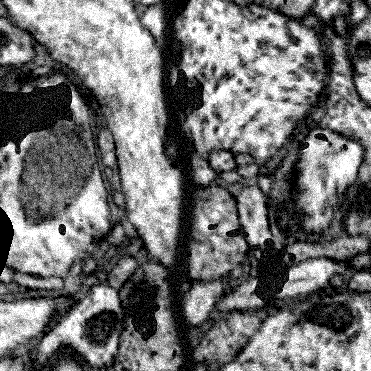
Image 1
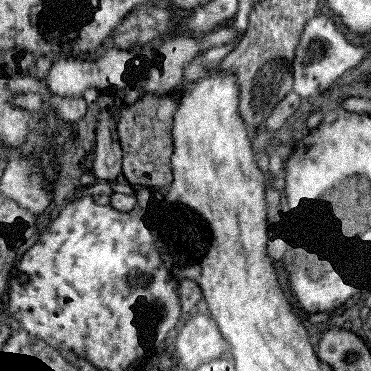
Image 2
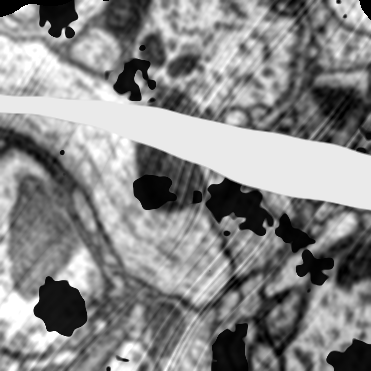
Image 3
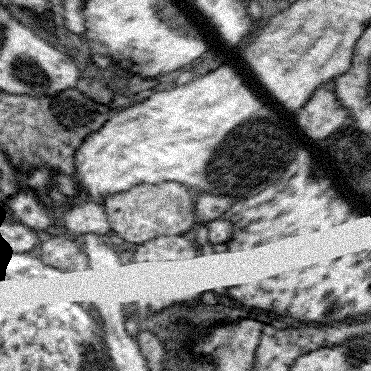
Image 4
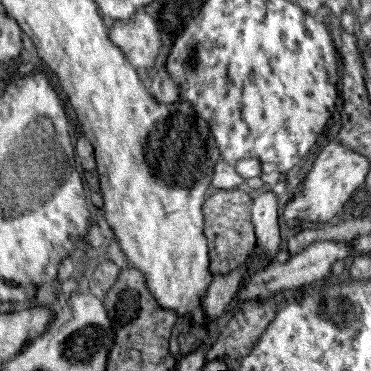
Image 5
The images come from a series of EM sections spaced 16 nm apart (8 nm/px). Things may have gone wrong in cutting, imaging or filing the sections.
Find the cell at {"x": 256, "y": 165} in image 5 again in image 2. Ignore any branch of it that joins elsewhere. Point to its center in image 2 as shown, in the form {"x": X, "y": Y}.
{"x": 123, "y": 202}

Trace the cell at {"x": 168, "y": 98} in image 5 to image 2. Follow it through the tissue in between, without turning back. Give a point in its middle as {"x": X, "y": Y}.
{"x": 190, "y": 294}

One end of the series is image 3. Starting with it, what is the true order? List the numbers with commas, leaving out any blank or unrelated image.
3, 2, 4, 1, 5

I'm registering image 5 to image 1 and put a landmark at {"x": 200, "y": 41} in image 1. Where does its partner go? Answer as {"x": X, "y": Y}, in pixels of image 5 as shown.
{"x": 221, "y": 38}

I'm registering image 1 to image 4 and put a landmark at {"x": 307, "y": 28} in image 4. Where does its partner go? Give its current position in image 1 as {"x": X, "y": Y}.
{"x": 70, "y": 31}

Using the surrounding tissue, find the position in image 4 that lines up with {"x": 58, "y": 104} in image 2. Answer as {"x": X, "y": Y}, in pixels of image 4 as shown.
{"x": 154, "y": 362}

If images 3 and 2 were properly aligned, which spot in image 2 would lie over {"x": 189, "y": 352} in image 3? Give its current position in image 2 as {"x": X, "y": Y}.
{"x": 267, "y": 40}

